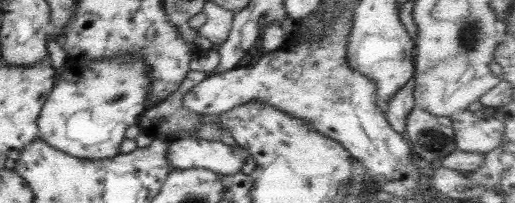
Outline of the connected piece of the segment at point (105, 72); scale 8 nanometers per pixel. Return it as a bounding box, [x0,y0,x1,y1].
[37,53,151,160]

